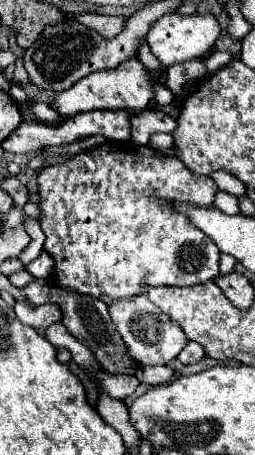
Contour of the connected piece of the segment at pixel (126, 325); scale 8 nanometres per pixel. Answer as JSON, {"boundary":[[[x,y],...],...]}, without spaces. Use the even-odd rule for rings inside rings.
{"boundary":[[[130,296],[130,298],[120,298],[108,306],[110,318],[122,336],[126,344],[128,356],[138,364],[138,366],[158,366],[158,364],[168,364],[174,360],[180,350],[186,346],[188,338],[182,332],[180,324],[172,320],[168,314],[164,314],[156,304],[152,304],[146,296]]]}

